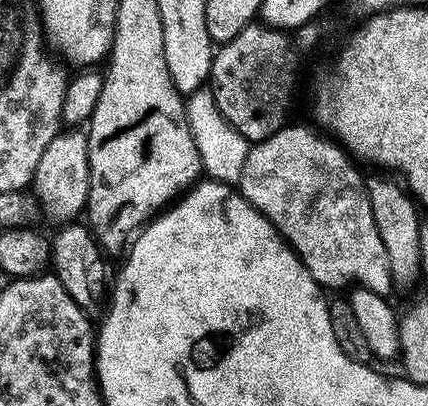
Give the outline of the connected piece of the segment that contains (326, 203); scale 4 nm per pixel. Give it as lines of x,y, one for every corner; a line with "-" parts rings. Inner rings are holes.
285,125
280,128
278,133
266,137
260,143
253,143
249,146
246,165
242,165
242,177
238,184
240,194
244,196
245,201
251,207
258,209
273,223
276,227
276,232
292,246
293,253
299,257
302,265
306,265
310,277
314,277
314,281
320,284
321,288
344,287
343,289
348,289
355,285
357,287
365,287
385,297
391,296
390,293
394,291
394,284
390,277
390,261
386,261
386,245
382,245
382,237
378,233
378,225
374,225
374,212
370,209
370,197
368,196
368,190
364,188
365,176
363,174
360,175
359,171
361,168
353,162
348,152
339,143
329,138
327,134
321,133
319,130
316,130
317,132
311,131
308,127
292,126

